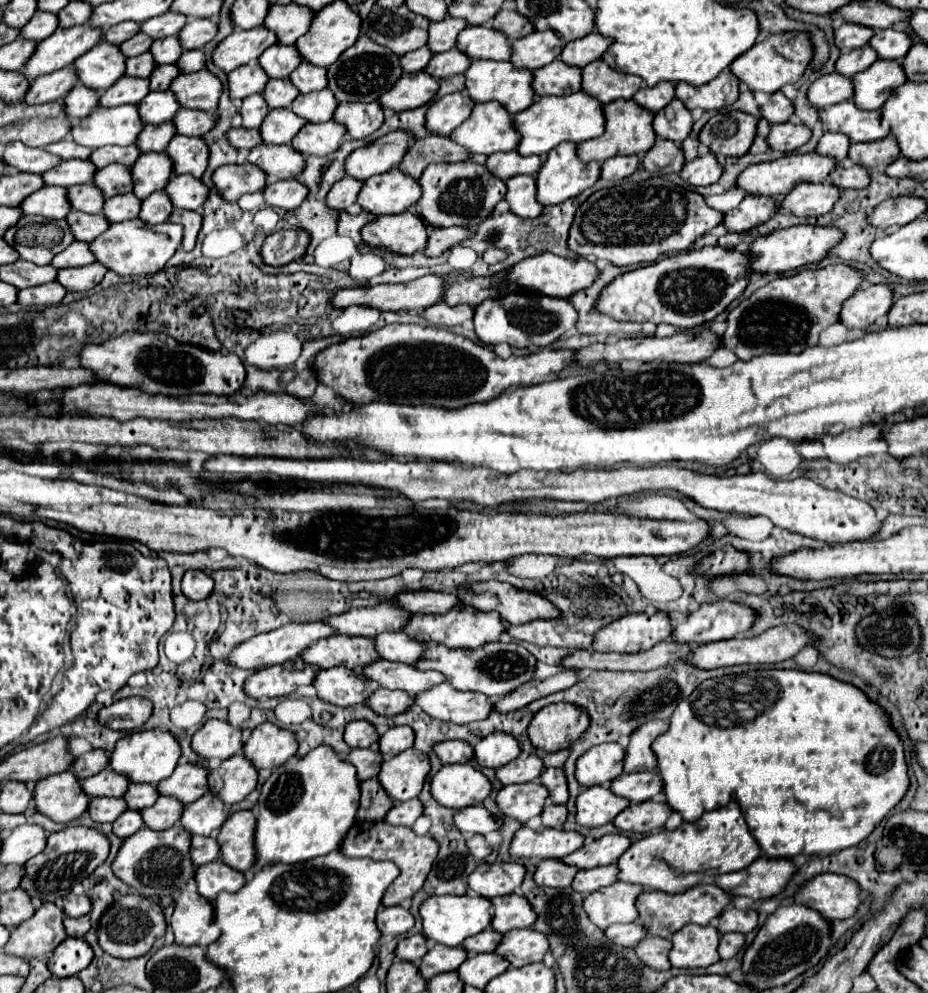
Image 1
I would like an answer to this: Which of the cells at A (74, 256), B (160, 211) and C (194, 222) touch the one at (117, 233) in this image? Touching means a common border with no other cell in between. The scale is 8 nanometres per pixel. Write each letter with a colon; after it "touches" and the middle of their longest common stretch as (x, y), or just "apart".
A: touches (91, 252)
B: touches (151, 223)
C: touches (182, 229)

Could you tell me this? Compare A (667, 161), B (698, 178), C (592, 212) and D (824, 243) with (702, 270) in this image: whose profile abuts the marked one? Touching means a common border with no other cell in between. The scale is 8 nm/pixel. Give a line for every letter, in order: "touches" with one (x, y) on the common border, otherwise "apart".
A: apart
B: apart
C: touches (664, 256)
D: touches (749, 262)

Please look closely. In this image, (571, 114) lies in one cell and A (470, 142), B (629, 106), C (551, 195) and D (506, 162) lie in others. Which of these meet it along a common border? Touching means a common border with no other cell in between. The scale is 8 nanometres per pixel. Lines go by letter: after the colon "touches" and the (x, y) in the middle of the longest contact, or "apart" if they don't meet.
A: touches (516, 131)
B: touches (603, 129)
C: touches (559, 144)
D: touches (528, 155)

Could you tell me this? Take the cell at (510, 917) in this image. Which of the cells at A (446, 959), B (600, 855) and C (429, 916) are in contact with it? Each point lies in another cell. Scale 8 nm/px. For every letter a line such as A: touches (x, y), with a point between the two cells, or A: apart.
A: apart
B: apart
C: touches (491, 913)

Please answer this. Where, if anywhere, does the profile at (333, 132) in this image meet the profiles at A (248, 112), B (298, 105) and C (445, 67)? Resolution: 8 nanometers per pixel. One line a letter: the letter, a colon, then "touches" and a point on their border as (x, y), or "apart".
A: apart
B: touches (319, 122)
C: apart

